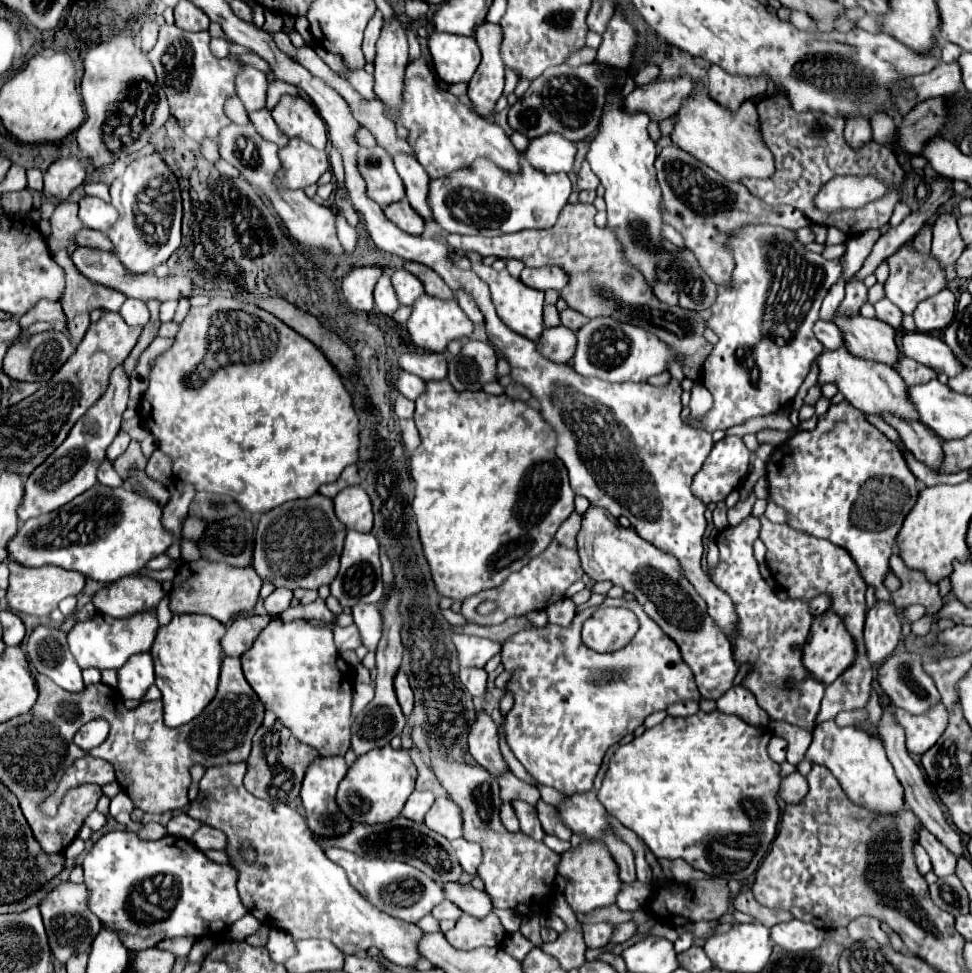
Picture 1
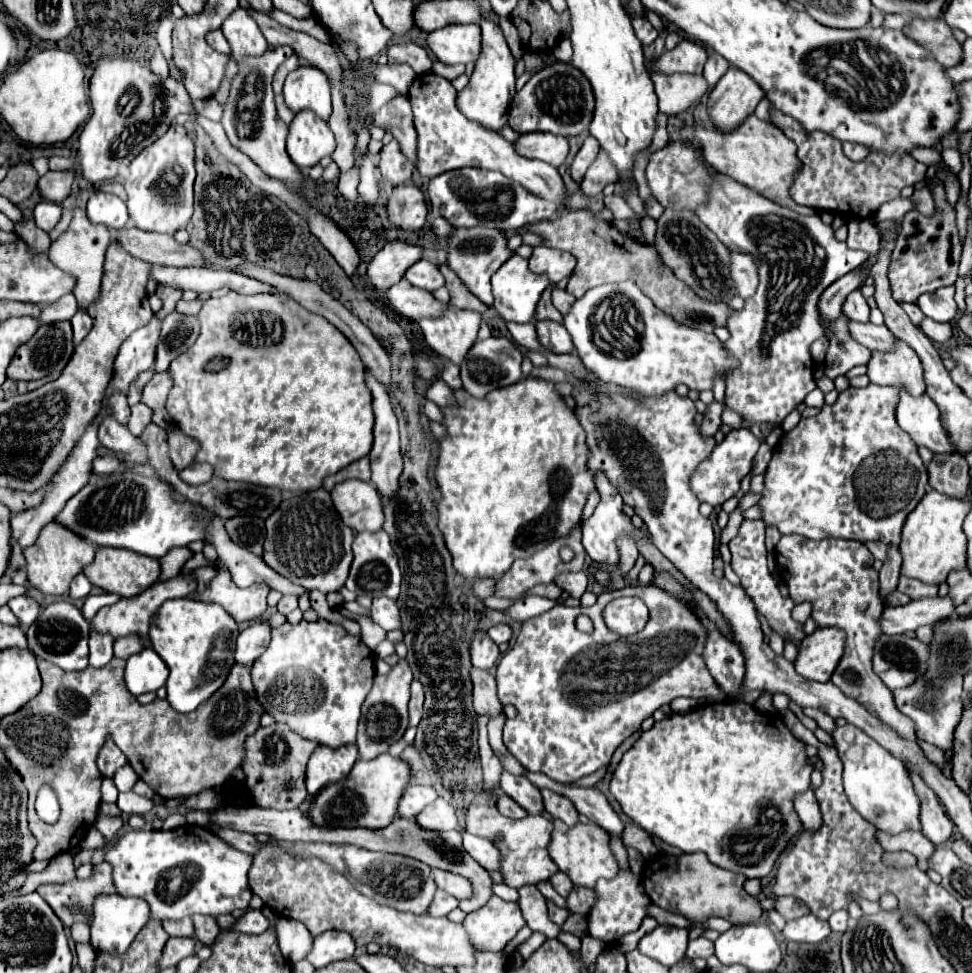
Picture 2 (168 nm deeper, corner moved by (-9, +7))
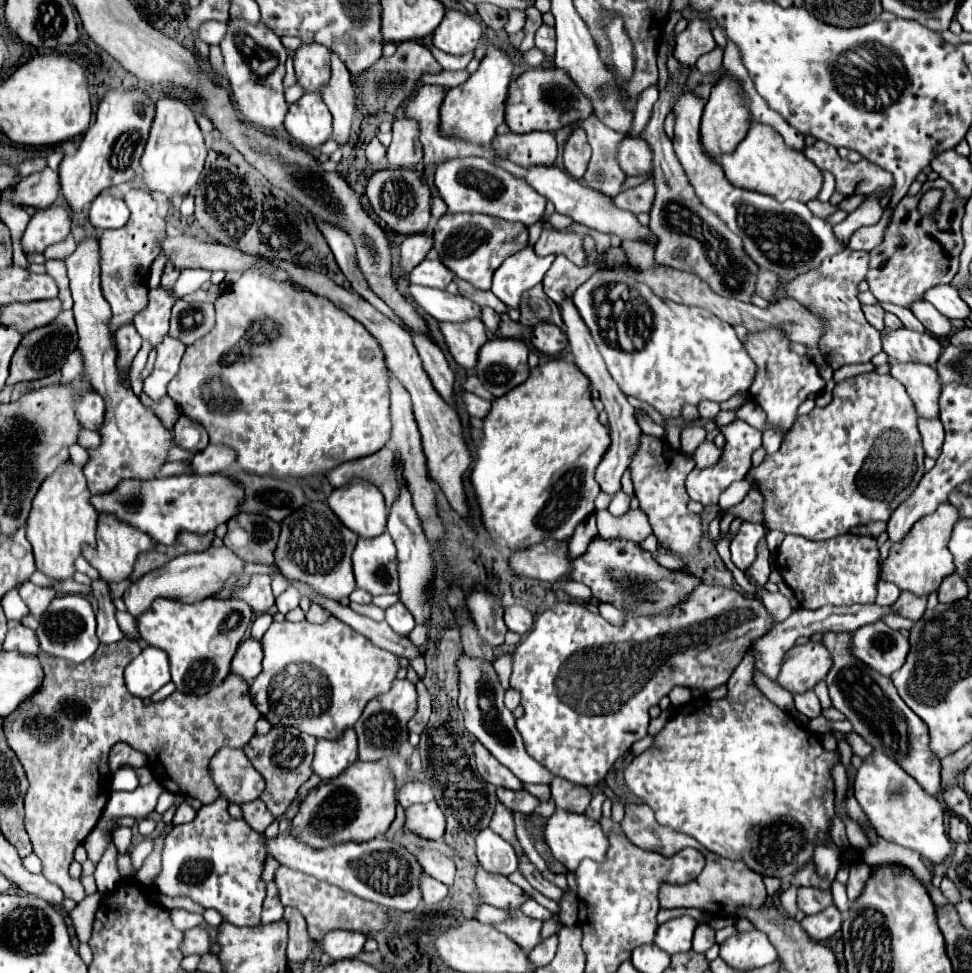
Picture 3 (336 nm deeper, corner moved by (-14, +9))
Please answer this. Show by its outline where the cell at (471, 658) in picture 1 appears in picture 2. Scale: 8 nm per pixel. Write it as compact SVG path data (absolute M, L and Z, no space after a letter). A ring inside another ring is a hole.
M498 623L496 627L490 627L490 629L488 629L488 635L494 639L496 645L500 645L500 643L510 641L512 635L514 635L514 631L512 631L512 627L506 625L506 623Z

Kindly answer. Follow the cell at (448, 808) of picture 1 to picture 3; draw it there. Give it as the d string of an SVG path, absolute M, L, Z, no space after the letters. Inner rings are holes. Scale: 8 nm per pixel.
M435 801L423 805L411 805L411 809L407 809L405 827L419 833L421 837L443 839L445 825L447 825L445 813Z

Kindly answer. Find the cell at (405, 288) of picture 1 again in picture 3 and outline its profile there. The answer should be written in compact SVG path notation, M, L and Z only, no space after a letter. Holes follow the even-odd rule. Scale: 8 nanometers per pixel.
M425 259L409 273L409 283L413 283L413 285L445 289L451 281L453 281L453 273L439 259L435 259L435 261Z

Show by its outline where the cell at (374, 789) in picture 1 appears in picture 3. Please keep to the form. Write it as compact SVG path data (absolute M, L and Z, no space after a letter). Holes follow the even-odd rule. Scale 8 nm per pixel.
M355 761L355 765L345 769L339 777L317 785L307 795L299 813L291 821L291 825L295 825L291 835L317 847L335 845L339 841L369 841L389 829L395 819L395 807L397 793L391 769L381 761Z

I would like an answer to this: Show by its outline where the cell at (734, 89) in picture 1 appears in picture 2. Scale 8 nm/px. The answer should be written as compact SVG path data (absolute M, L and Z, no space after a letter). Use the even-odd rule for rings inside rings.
M730 67L716 87L708 93L708 115L718 131L736 129L742 119L750 117L764 97L762 87L736 67Z

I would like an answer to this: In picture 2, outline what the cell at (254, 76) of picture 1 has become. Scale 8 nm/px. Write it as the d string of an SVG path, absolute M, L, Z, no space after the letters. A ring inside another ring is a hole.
M242 7L234 9L226 17L226 21L222 23L222 33L232 45L232 57L236 61L240 61L244 55L258 57L268 49L262 31L258 31L258 25L254 23L252 15Z

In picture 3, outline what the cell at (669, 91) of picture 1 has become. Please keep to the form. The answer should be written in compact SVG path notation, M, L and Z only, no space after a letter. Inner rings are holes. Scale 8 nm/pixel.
M703 19L691 21L687 29L675 37L675 57L687 67L693 67L701 55L713 49L715 49L715 41L709 23Z

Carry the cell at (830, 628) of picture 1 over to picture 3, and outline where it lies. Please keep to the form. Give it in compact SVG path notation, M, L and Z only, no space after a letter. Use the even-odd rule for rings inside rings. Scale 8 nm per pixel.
M809 641L805 645L795 645L787 651L787 657L783 659L777 683L793 695L805 693L827 677L831 665L831 653L823 643Z

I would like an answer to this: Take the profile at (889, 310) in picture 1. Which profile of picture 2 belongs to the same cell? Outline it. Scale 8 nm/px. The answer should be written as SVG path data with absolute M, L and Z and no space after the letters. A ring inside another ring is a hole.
M902 303L902 309L906 311L906 315L910 317L910 321L912 321L914 325L920 325L920 321L924 319L924 313L918 309L916 303Z

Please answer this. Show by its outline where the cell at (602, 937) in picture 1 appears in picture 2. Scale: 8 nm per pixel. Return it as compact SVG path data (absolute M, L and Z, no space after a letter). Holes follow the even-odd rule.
M620 869L614 879L600 879L598 885L594 885L596 903L592 905L588 913L588 935L594 939L600 939L604 943L618 943L618 939L626 933L632 933L640 927L642 919L648 915L650 897L646 895L642 887L642 879L634 875L630 869Z

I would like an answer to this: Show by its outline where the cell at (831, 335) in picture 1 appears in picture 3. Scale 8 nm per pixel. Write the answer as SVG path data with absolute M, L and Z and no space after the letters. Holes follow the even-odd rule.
M883 329L881 331L883 351L895 361L923 361L935 365L943 353L941 343L929 333L917 333L911 329Z

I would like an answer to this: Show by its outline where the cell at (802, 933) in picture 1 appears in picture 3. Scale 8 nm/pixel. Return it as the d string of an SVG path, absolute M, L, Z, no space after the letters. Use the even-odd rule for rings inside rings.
M831 905L827 909L823 909L821 913L807 915L801 921L801 927L813 941L825 941L841 929L841 921L843 921L843 917L841 917L839 909L835 905Z

